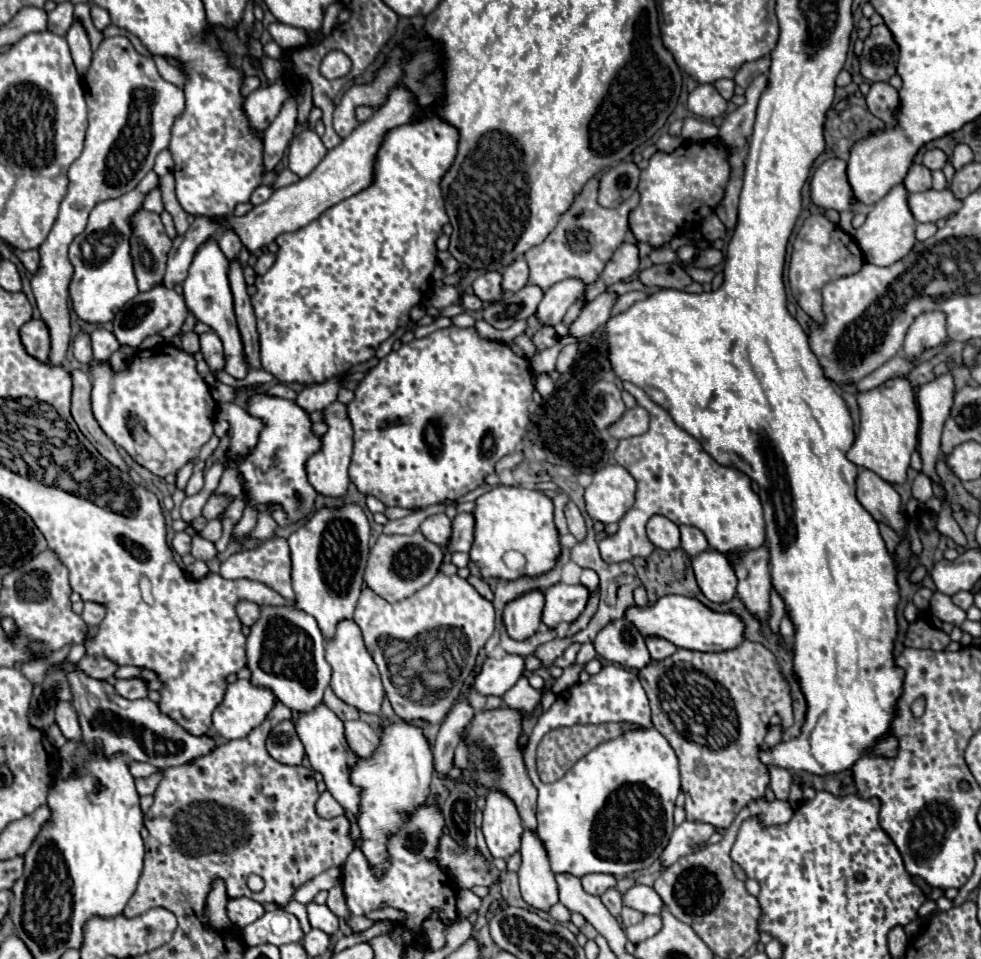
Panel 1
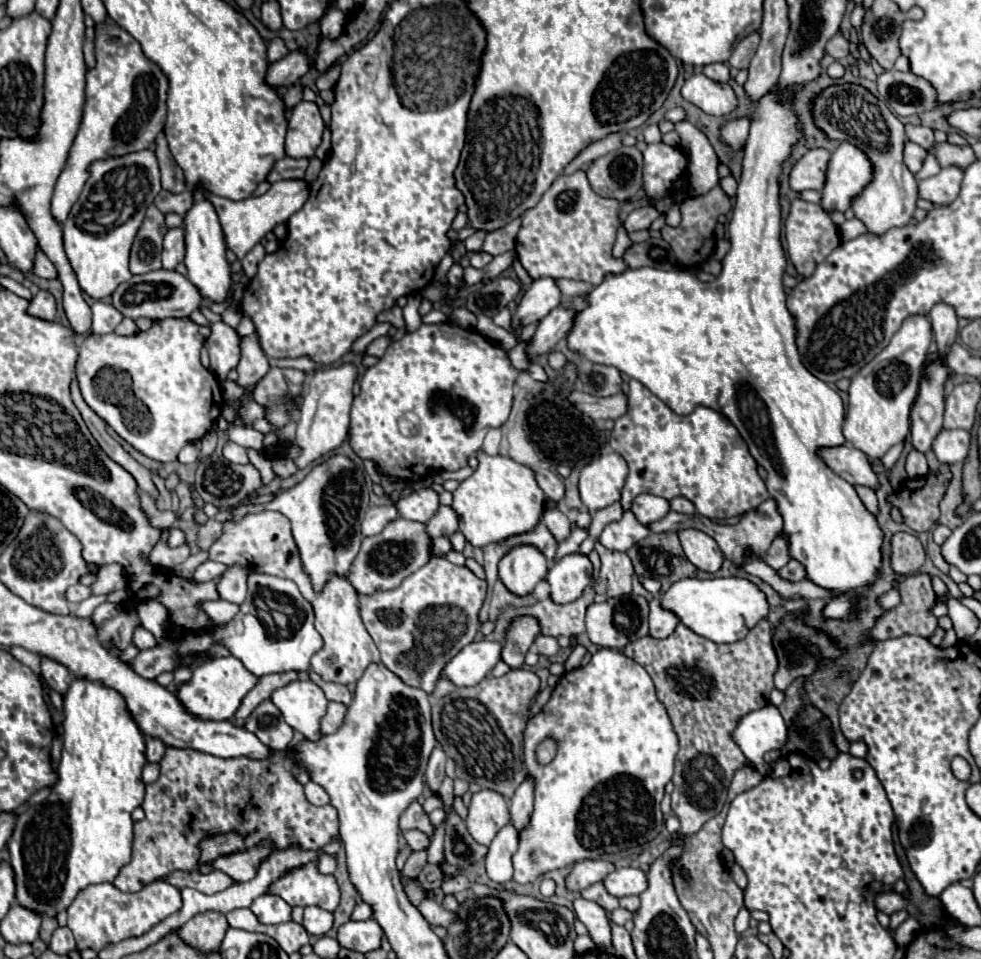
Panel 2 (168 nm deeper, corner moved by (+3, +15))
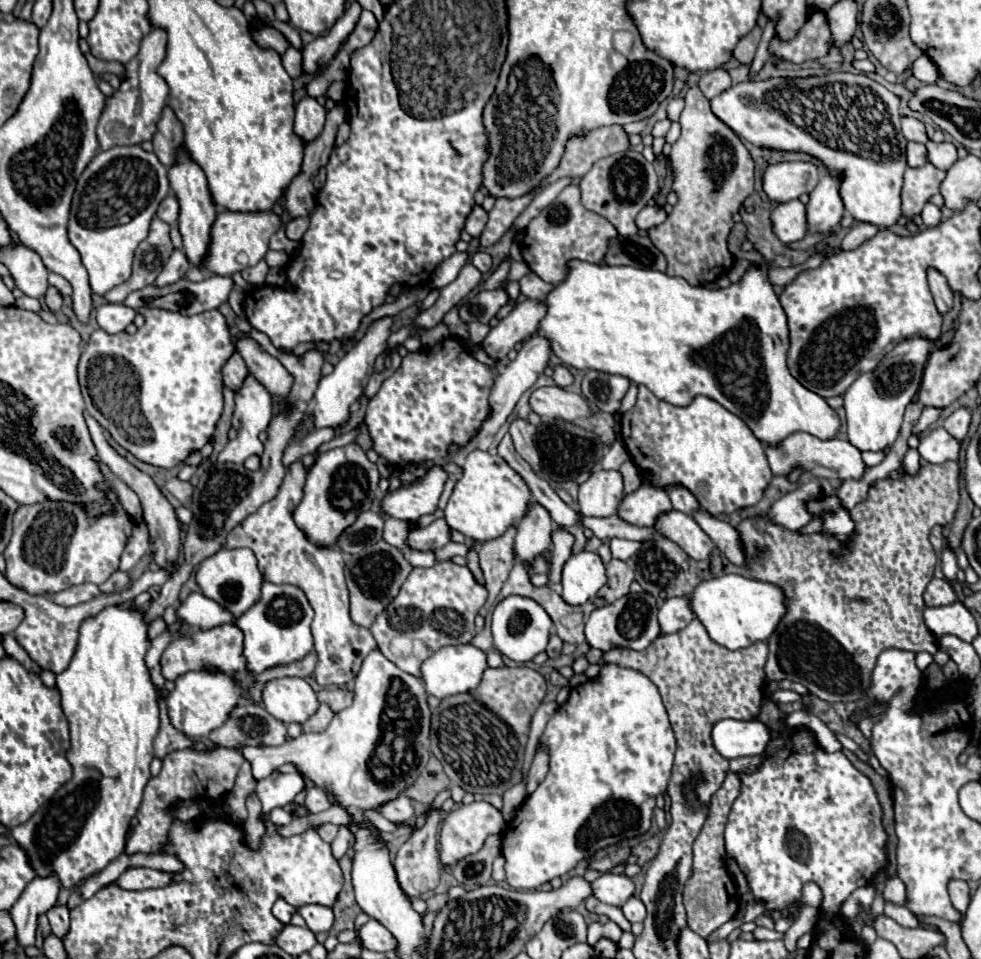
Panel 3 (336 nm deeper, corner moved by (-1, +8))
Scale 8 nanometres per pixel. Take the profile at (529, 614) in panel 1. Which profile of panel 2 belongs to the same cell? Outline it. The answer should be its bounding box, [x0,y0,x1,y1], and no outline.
[499,545,547,597]

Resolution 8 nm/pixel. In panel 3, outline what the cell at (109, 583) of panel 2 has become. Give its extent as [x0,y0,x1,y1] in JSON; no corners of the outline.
[119,522,151,570]

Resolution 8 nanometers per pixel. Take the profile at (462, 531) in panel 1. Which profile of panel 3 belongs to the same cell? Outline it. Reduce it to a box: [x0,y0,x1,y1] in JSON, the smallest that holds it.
[407,518,449,550]

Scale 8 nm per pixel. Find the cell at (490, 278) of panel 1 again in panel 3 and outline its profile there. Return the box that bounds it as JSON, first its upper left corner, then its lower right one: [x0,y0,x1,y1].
[471,252,491,272]

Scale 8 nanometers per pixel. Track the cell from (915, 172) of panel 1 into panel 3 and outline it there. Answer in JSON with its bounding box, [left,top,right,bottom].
[907,142,927,168]

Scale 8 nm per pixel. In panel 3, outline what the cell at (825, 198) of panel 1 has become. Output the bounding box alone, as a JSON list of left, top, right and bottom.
[763,162,819,202]

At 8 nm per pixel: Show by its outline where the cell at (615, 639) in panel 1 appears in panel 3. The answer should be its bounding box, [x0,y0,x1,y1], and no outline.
[585,592,659,652]

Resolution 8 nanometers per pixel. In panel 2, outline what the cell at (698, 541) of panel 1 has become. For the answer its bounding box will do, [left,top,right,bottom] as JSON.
[671,497,695,515]

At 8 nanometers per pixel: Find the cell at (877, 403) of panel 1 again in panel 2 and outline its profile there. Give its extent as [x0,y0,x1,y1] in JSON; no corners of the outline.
[843,315,933,459]

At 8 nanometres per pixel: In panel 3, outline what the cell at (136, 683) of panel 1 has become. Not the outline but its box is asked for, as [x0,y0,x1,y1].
[161,624,245,680]

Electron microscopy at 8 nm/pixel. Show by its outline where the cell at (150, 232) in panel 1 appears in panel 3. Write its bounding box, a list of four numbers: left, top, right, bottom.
[103,218,173,302]

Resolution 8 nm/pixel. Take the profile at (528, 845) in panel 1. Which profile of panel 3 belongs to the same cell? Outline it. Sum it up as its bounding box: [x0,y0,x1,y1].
[527,748,549,794]

